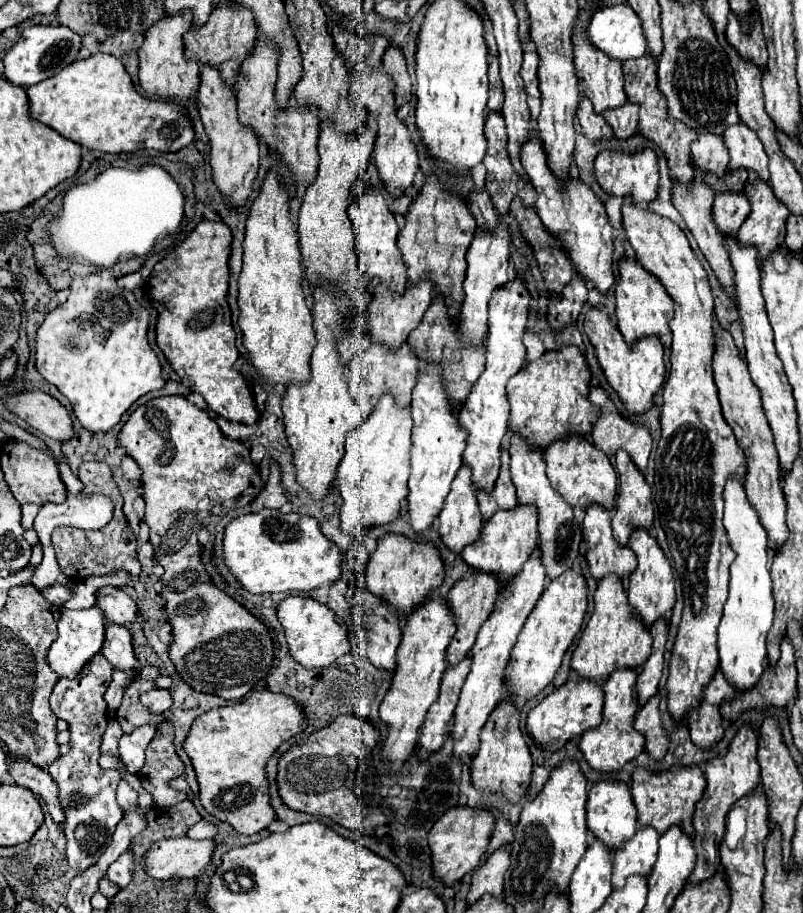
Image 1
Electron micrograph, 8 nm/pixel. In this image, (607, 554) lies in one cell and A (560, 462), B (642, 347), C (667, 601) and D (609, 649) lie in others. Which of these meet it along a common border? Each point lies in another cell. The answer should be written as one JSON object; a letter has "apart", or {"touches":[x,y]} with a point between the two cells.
{"A":{"touches":[601,504]},"B":"apart","C":{"touches":[635,558]},"D":{"touches":[612,573]}}

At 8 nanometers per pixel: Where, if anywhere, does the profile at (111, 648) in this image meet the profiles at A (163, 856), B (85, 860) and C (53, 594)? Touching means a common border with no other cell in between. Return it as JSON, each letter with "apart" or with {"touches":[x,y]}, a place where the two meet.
{"A":"apart","B":{"touches":[107,660]},"C":"apart"}

